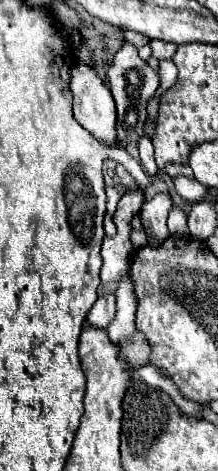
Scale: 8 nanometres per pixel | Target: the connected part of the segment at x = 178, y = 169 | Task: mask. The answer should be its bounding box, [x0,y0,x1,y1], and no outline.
[165,164,193,178]

